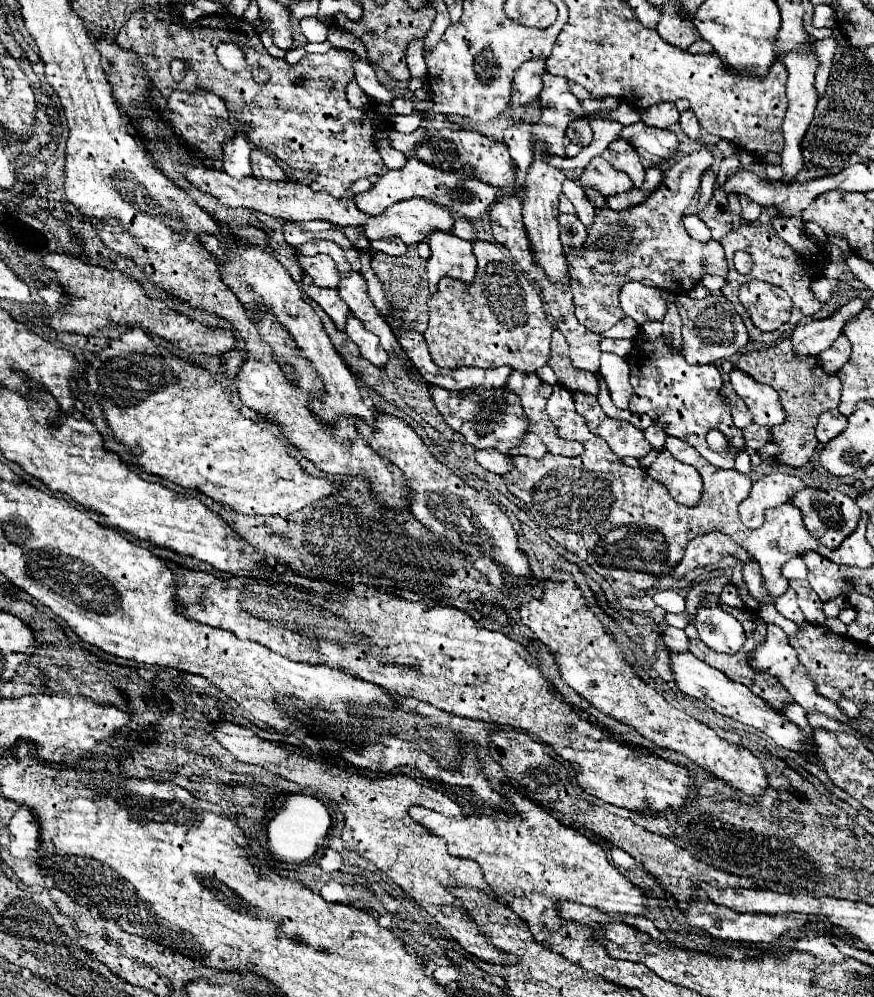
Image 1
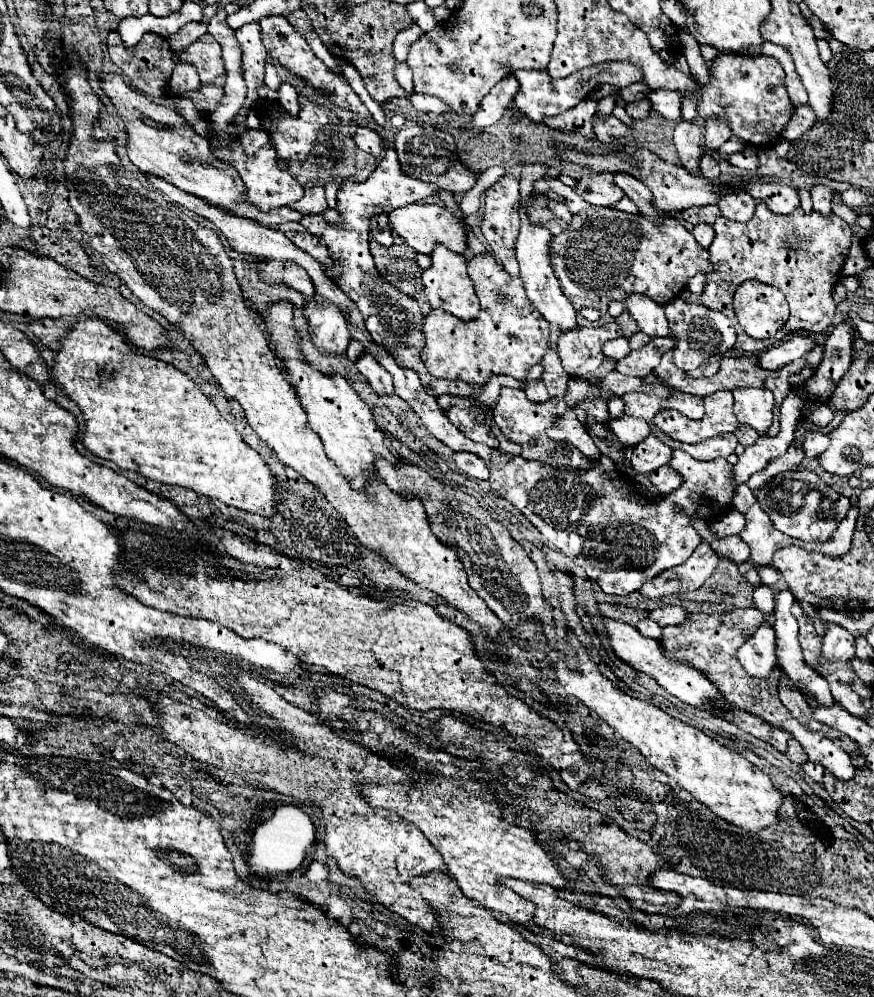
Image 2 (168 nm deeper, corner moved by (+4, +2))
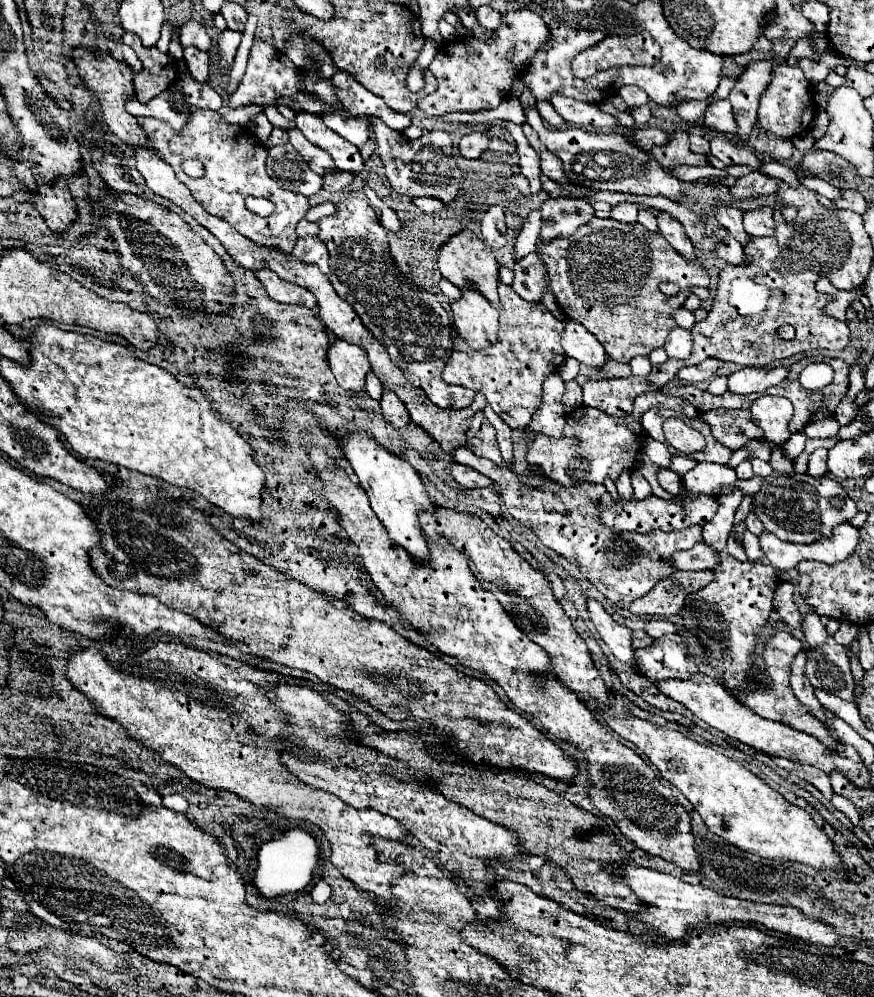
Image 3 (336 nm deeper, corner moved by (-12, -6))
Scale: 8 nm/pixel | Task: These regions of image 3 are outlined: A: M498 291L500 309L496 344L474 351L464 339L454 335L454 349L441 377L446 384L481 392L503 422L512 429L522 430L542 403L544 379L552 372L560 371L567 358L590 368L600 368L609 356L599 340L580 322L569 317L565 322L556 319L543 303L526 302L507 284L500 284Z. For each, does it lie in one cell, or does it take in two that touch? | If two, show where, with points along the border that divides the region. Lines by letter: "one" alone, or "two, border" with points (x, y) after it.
A: two, border (564, 322), (560, 335), (560, 347), (567, 357)

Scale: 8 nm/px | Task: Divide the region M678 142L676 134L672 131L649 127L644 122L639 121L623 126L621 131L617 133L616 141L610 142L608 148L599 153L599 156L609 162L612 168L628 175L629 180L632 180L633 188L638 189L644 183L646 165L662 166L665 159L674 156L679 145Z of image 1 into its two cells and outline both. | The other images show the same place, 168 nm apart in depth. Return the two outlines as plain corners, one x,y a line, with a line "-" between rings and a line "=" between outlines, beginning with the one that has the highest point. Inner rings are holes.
639,121
623,126
617,139
624,139
634,147
644,164
662,166
665,159
674,156
679,140
668,129
649,127
=
624,139
610,142
608,148
599,153
601,159
606,160
617,171
624,172
632,180
633,188
641,188
645,179
645,167
634,147

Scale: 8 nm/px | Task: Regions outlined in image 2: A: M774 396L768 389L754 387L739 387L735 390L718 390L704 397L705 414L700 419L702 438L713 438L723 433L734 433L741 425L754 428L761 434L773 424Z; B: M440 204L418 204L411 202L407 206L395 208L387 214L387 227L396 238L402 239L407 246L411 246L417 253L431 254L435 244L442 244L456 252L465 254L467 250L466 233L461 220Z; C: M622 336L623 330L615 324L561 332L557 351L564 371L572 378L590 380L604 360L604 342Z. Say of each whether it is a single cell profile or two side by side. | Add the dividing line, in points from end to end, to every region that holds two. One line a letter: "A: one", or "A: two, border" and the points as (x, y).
A: two, border (731, 390), (734, 413), (741, 424)
B: one
C: one

